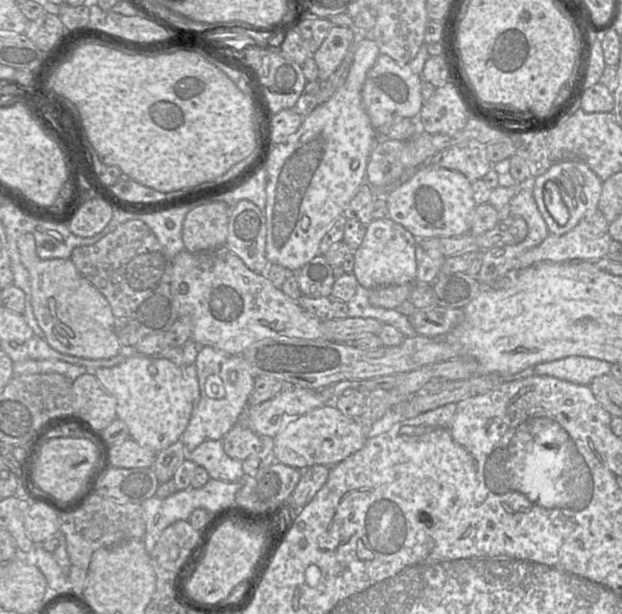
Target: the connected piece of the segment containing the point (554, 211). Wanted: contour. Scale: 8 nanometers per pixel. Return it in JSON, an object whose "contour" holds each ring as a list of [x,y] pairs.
{"contour":[[[580,161],[554,162],[542,175],[535,177],[533,196],[549,234],[564,235],[587,214],[597,209],[603,181]]]}

